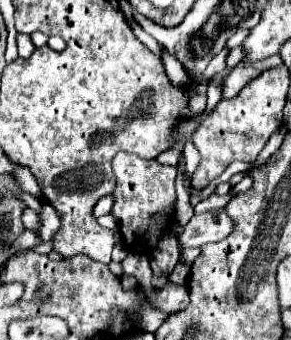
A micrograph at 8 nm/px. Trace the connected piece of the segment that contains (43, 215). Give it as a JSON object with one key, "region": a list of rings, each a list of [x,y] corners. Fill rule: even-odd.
{"region":[[[42,203],[42,209],[40,209],[40,229],[36,231],[38,239],[44,243],[44,241],[50,241],[50,237],[58,231],[60,227],[60,219],[58,219],[58,213],[54,211],[54,207],[50,207],[48,203]]]}

